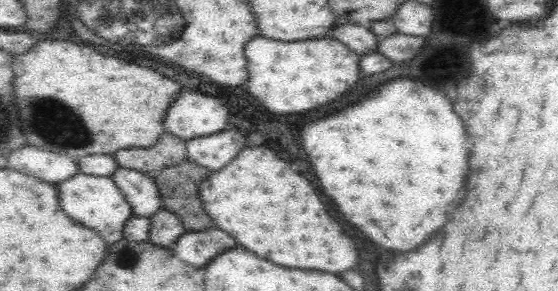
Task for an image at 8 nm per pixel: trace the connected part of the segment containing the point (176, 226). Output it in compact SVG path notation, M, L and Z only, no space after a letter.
M162 208L149 217L147 241L162 248L171 244L184 232L181 220L177 215Z

